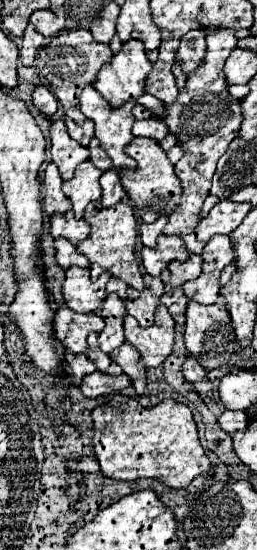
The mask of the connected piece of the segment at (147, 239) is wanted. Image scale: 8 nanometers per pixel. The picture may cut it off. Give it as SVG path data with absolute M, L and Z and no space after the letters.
M165 216L163 218L157 218L153 224L141 224L139 234L141 234L143 246L155 246L155 242L157 242L159 234L163 232L165 224L167 224L167 218Z

